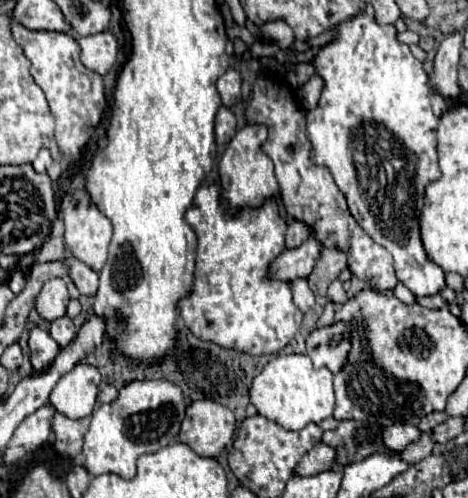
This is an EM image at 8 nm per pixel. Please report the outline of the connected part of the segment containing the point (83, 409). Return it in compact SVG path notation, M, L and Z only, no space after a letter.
M76 365L56 383L50 403L58 413L70 419L82 419L94 411L100 381L102 377L94 365Z

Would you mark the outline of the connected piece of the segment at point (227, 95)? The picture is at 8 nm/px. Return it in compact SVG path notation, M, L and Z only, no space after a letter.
M228 69L218 81L216 81L216 87L218 87L218 93L222 97L222 105L226 107L232 107L238 99L240 99L240 73L236 69Z

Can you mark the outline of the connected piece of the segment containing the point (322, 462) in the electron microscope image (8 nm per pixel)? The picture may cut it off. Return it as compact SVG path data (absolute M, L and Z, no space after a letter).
M316 445L312 447L294 467L296 475L316 475L320 471L334 467L334 453L328 449L328 445Z

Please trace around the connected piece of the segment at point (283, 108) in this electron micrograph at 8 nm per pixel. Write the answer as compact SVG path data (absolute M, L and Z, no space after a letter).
M258 75L252 89L252 99L246 107L248 123L262 123L268 127L268 139L262 145L262 151L274 161L276 181L280 185L280 199L286 207L286 213L296 221L302 221L310 227L310 233L322 243L324 249L336 247L348 255L348 269L356 277L364 279L370 287L386 291L394 289L398 283L392 269L392 255L378 243L374 243L358 221L352 217L346 197L336 187L332 173L318 167L310 161L310 141L306 137L306 111L298 103L296 95L284 81L268 79Z

